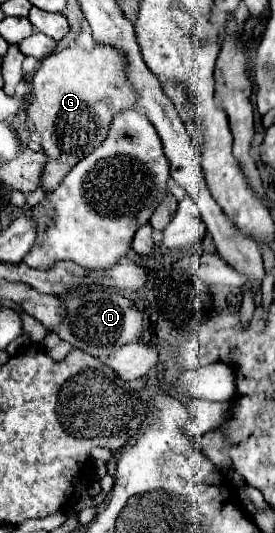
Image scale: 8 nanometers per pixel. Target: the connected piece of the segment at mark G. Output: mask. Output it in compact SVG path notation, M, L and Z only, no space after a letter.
M96 45L92 51L66 47L42 59L40 69L30 81L26 113L36 127L36 133L42 137L42 149L48 157L40 177L40 189L44 189L44 193L54 191L74 163L78 163L88 149L94 151L94 147L106 139L110 119L118 111L136 103L124 73L124 57L106 45Z

